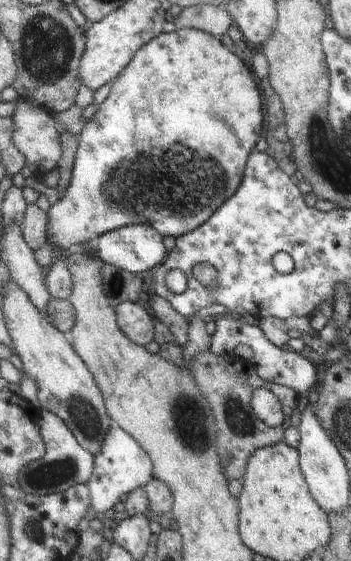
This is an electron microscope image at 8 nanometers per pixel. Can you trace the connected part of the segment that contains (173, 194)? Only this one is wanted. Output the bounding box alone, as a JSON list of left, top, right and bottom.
[47,28,262,256]

